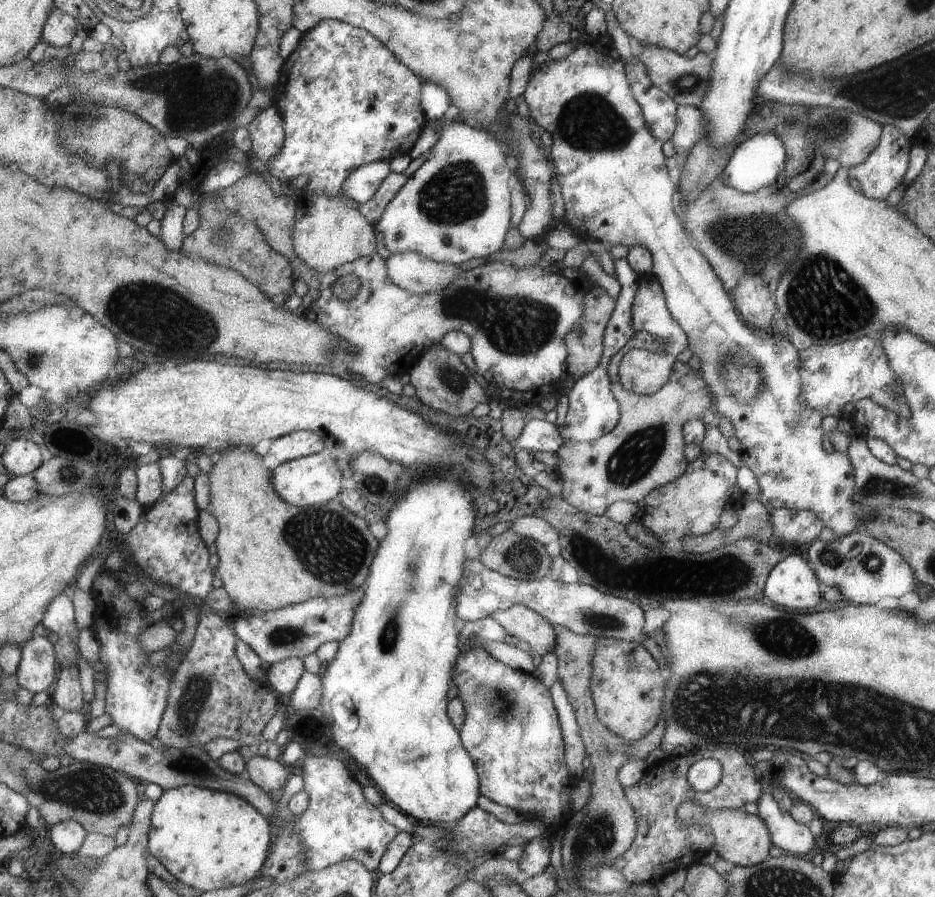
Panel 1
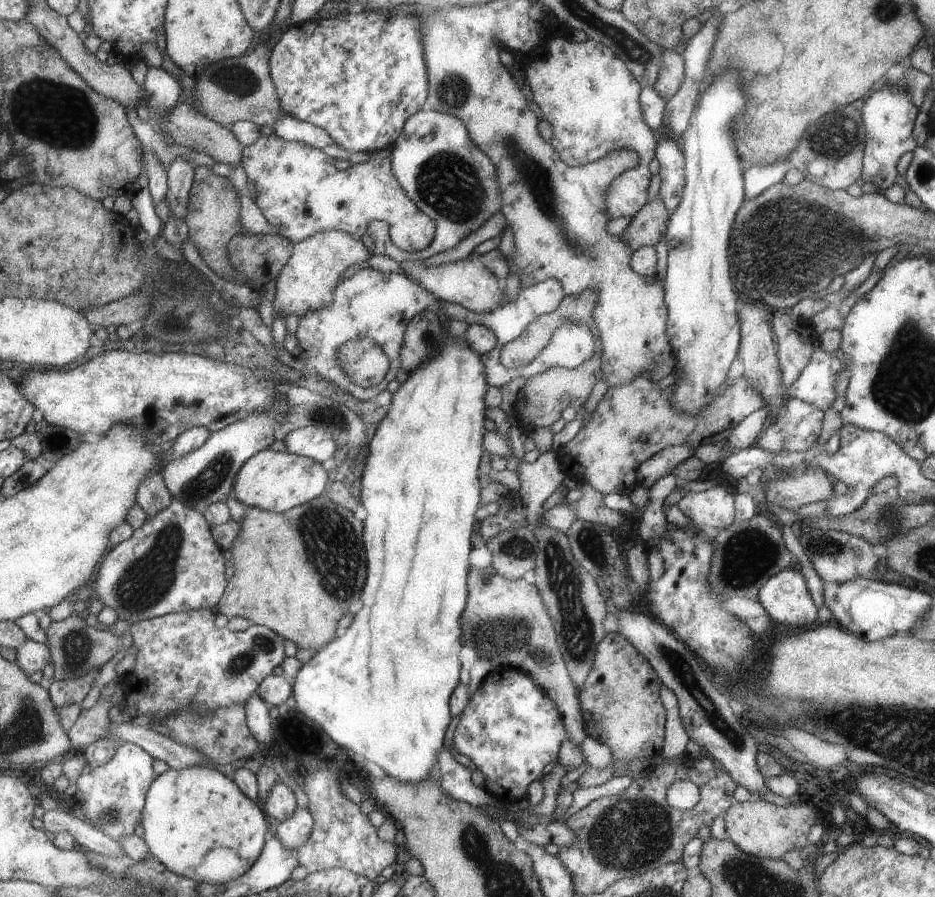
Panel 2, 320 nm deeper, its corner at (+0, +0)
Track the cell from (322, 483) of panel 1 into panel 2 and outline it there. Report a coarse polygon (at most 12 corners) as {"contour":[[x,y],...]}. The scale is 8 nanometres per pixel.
{"contour":[[265,449],[236,478],[233,496],[282,513],[320,496],[323,464]]}

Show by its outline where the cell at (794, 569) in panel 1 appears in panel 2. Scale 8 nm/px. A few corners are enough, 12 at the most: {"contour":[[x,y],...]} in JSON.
{"contour":[[801,574],[765,581],[757,600],[773,622],[805,629],[818,618]]}

